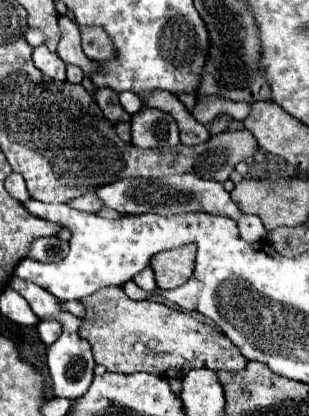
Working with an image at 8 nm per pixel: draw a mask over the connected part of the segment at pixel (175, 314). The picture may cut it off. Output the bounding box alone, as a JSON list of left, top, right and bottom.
[78,287,248,379]

